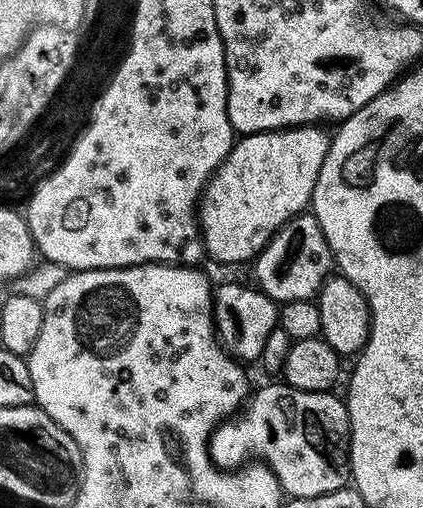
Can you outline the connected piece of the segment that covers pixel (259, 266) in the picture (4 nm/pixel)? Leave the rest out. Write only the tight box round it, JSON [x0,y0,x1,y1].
[252,213,335,304]

